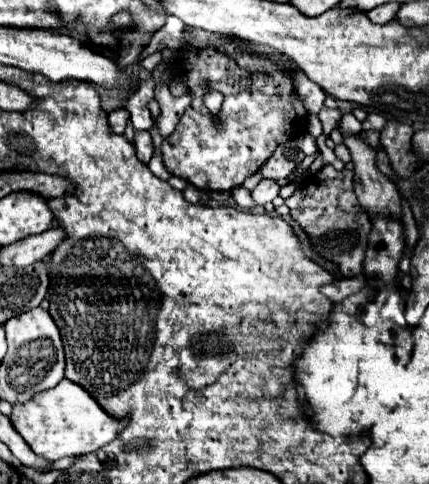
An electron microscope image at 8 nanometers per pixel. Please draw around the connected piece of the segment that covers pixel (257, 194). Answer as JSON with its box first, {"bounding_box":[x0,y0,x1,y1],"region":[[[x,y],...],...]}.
{"bounding_box":[250,180,280,206],"region":[[[262,180],[262,182],[250,192],[250,196],[252,196],[254,204],[264,206],[264,204],[272,202],[272,200],[278,196],[278,190],[280,190],[280,186],[278,186],[274,180]]]}

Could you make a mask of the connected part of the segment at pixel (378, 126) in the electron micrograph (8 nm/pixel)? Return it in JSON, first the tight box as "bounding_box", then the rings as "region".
{"bounding_box":[362,114,384,130],"region":[[[368,114],[368,118],[362,122],[362,130],[382,130],[384,128],[384,116],[380,114]]]}

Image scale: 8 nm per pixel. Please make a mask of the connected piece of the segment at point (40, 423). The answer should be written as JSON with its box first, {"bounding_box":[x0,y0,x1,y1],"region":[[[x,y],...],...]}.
{"bounding_box":[10,378,126,462],"region":[[[66,378],[56,388],[50,388],[50,392],[40,392],[34,396],[34,400],[12,406],[10,422],[26,440],[30,450],[50,462],[64,456],[96,452],[104,444],[112,442],[126,426],[126,420],[114,420],[112,416],[106,416],[106,412],[102,412],[102,408],[90,394],[86,394],[86,390],[82,390],[82,386]]]}

